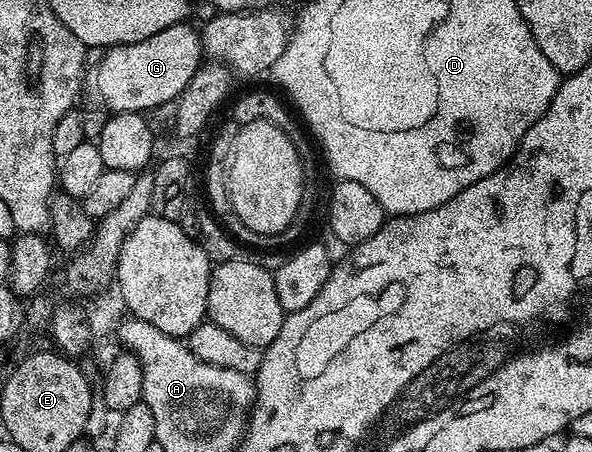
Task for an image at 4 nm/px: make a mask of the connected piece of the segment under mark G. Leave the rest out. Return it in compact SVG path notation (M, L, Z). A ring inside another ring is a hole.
M189 22L172 24L159 34L151 34L151 38L143 38L143 42L107 48L105 57L95 68L100 103L110 113L147 113L163 102L177 100L202 64L201 34Z

